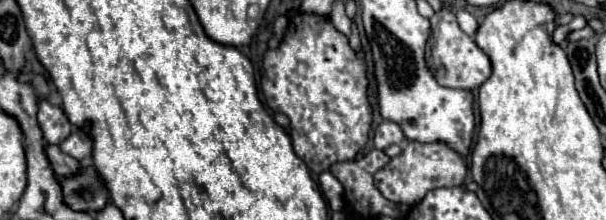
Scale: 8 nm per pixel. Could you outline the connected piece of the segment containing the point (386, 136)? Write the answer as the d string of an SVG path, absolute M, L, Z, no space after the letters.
M383 120L379 124L379 128L375 130L375 136L373 136L373 142L375 142L375 148L383 150L391 144L405 144L405 134L403 130L399 128L399 124L395 122L389 122L389 120Z

